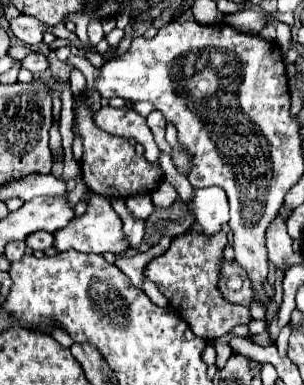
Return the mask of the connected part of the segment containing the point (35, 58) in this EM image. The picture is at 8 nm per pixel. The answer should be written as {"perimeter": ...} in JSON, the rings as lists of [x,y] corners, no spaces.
{"perimeter":[[[31,52],[31,54],[27,54],[27,56],[21,60],[21,66],[27,68],[27,70],[31,70],[33,74],[39,74],[39,72],[47,70],[49,62],[47,62],[47,58],[45,58],[41,52]]]}

